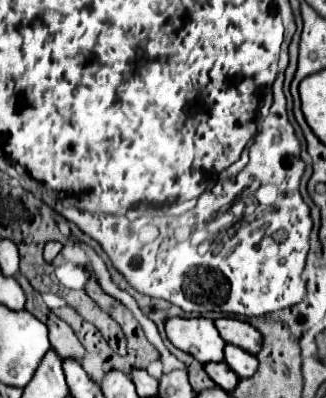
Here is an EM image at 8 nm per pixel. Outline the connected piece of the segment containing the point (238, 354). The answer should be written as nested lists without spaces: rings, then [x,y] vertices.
[[[231,344],[225,346],[225,362],[229,368],[239,376],[239,378],[249,378],[255,374],[257,368],[257,358],[251,356],[249,352],[243,352],[241,348],[235,348]]]

